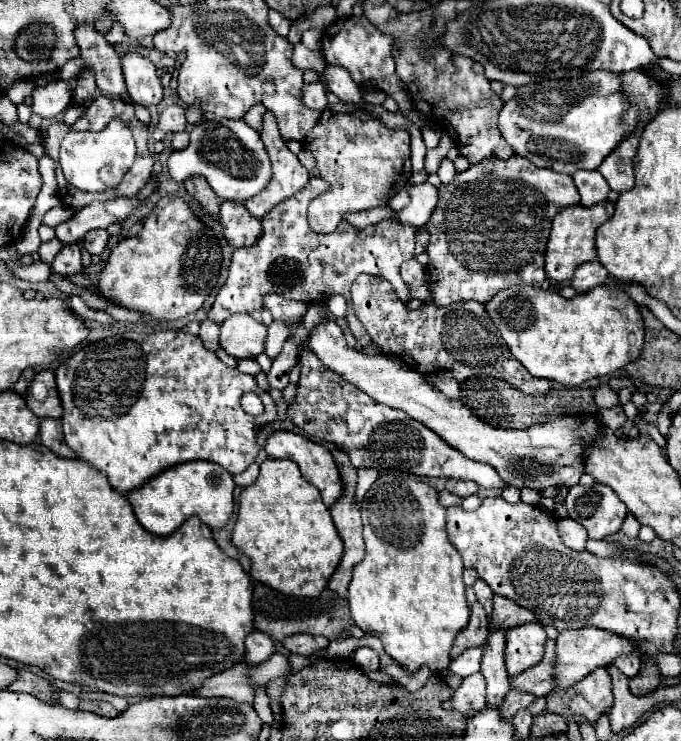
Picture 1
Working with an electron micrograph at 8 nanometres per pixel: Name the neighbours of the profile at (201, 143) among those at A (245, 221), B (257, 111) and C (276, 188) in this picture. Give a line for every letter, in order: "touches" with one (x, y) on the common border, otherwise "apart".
A: touches (233, 200)
B: touches (250, 125)
C: touches (270, 167)

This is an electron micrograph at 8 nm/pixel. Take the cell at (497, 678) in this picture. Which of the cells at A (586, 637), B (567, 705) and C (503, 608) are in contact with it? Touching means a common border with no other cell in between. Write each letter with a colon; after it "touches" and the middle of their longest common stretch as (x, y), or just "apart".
A: apart
B: apart
C: touches (497, 630)

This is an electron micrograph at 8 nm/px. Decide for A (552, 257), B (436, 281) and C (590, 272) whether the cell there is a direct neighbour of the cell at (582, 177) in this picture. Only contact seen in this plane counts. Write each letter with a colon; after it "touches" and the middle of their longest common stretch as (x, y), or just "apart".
A: touches (592, 205)
B: touches (576, 188)
C: apart

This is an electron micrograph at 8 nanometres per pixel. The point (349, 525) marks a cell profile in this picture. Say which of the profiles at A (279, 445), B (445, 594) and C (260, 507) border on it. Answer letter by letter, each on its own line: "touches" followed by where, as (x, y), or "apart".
A: touches (340, 480)
B: touches (364, 551)
C: touches (341, 541)

